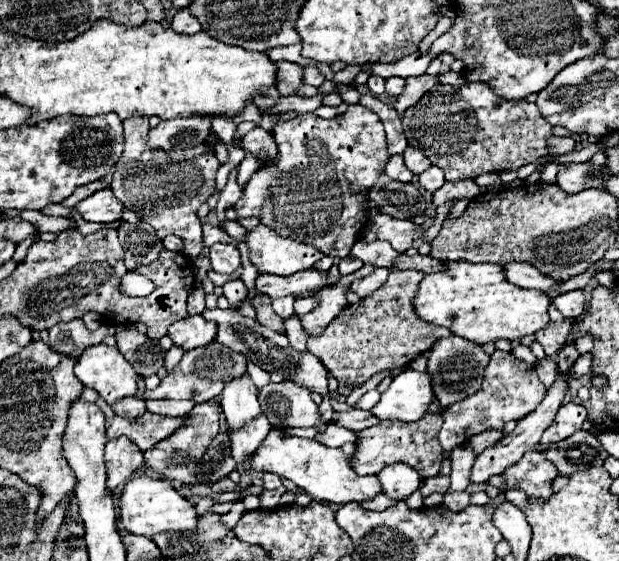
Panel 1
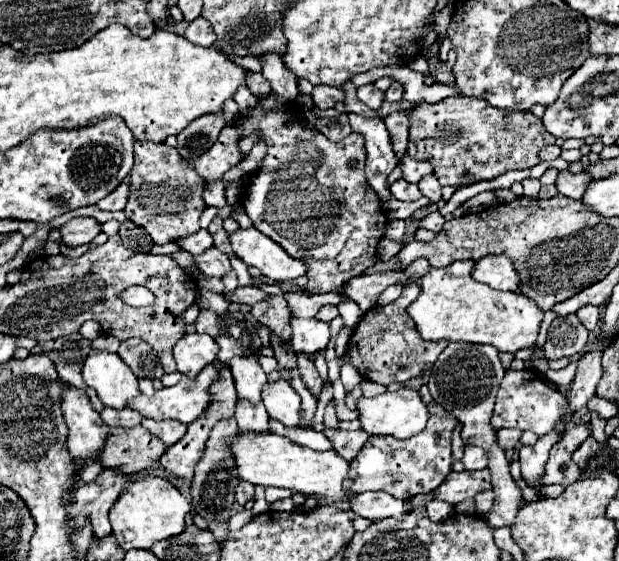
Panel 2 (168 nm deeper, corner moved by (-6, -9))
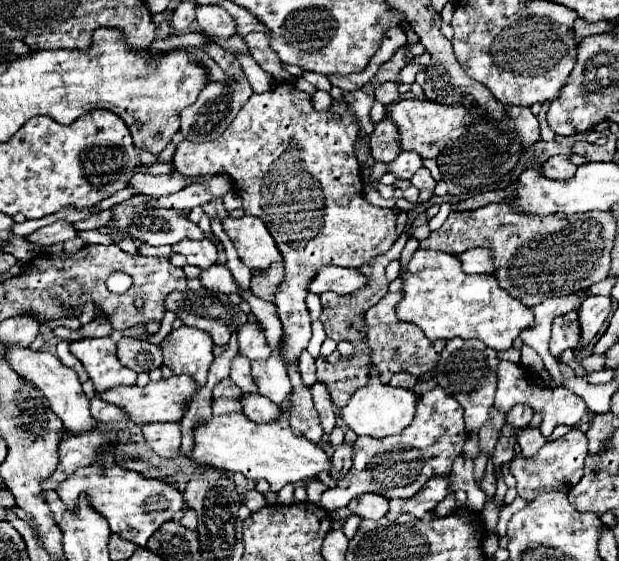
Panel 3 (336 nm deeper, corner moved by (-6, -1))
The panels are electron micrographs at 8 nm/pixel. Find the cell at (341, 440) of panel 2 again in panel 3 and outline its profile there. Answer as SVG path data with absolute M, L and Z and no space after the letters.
M342 443L332 457L332 479L338 481L340 477L344 477L344 473L348 473L348 469L352 467L352 445Z

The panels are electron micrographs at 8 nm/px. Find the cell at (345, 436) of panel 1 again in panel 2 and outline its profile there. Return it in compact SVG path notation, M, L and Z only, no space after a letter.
M270 421L270 431L272 433L278 433L286 439L290 439L292 443L296 445L302 445L302 447L310 447L314 451L330 451L332 449L332 441L328 441L328 437L320 431L314 431L314 429L292 429L292 427L284 427L280 425L278 421Z

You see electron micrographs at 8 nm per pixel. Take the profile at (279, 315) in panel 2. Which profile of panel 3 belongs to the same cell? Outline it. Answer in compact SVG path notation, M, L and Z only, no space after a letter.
M278 261L276 265L270 265L268 269L264 269L262 273L252 273L250 291L264 301L272 301L278 289L278 283L282 279L284 279L284 265Z

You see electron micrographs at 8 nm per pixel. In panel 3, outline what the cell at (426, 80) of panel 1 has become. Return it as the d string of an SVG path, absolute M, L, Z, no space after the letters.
M390 119L380 121L380 125L376 125L372 137L370 137L370 147L372 147L372 155L376 161L384 161L390 163L398 157L400 149L400 135L398 135L398 127L392 125Z

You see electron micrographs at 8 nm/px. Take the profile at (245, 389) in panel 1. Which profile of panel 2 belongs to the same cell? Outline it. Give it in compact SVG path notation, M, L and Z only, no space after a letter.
M236 357L230 363L230 371L234 375L238 401L248 401L252 405L260 403L260 393L268 379L256 357Z

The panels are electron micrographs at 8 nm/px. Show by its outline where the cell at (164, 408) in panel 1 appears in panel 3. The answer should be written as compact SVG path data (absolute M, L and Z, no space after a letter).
M150 423L142 427L142 433L158 457L176 459L180 455L182 435L178 423Z

